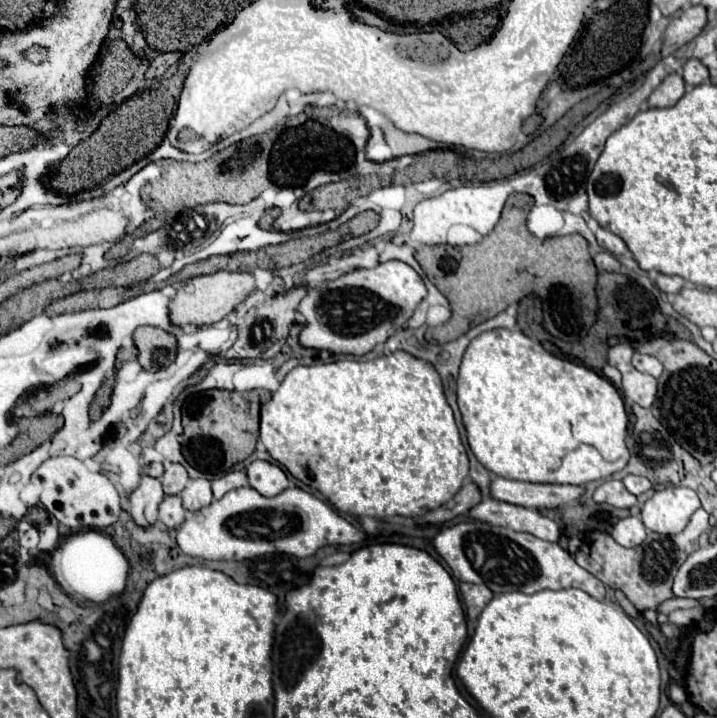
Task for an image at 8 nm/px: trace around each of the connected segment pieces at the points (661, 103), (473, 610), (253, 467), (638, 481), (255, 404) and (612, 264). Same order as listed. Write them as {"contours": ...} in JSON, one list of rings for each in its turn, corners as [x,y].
{"contours":[[[[673,73],[651,93],[649,107],[673,107],[685,93],[685,81],[681,75]]],[[[461,583],[459,589],[463,595],[463,603],[467,607],[467,617],[471,621],[475,621],[479,617],[481,609],[493,599],[493,593],[487,585],[473,585],[473,583]]],[[[253,461],[247,467],[247,479],[249,485],[265,497],[275,497],[289,487],[287,475],[277,465],[271,465],[267,461]]],[[[627,475],[627,477],[623,479],[623,483],[625,483],[625,487],[627,487],[633,495],[641,495],[641,493],[645,493],[647,489],[651,489],[651,481],[649,481],[647,477],[641,477],[641,475]]],[[[203,391],[191,395],[183,405],[183,457],[187,463],[209,475],[225,475],[255,451],[259,439],[259,393]]],[[[601,251],[593,259],[595,259],[595,265],[599,271],[619,271],[619,267],[621,267],[619,261],[615,259],[615,255],[611,255],[609,251]]]]}

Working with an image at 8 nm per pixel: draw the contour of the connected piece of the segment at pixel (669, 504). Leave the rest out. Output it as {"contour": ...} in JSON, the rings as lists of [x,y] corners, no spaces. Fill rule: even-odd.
{"contour":[[[667,487],[655,491],[641,507],[641,519],[649,531],[675,535],[685,529],[691,515],[701,507],[699,497],[687,487]]]}

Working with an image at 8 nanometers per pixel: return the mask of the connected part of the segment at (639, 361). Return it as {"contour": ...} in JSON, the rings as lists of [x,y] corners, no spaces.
{"contour":[[[635,351],[635,355],[633,355],[633,367],[639,369],[641,373],[653,375],[655,379],[659,379],[661,373],[663,373],[663,365],[661,365],[661,361],[657,361],[657,357],[643,355],[643,353],[637,353],[637,351]]]}

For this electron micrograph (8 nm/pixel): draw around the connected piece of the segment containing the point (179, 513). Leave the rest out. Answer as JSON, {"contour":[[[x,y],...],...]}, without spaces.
{"contour":[[[165,497],[159,505],[159,521],[163,521],[169,529],[179,529],[185,521],[185,509],[181,505],[181,497]]]}

